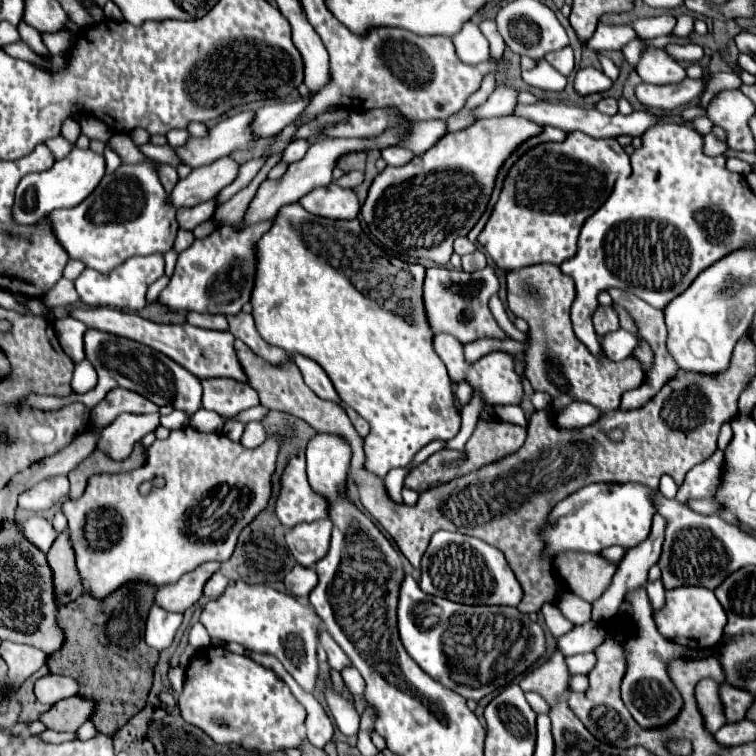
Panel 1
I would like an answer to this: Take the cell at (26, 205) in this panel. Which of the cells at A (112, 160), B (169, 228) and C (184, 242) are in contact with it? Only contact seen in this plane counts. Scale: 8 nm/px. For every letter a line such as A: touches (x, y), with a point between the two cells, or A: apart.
A: touches (104, 163)
B: touches (80, 202)
C: apart

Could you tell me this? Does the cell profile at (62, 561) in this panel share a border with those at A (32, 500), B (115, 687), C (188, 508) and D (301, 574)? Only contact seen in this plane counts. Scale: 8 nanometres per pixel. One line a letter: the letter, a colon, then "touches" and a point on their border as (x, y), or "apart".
A: apart
B: touches (70, 602)
C: touches (74, 558)
D: apart

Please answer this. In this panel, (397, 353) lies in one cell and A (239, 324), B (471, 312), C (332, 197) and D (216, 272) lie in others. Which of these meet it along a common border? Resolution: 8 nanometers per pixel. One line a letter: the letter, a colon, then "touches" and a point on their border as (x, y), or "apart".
A: touches (265, 340)
B: touches (424, 306)
C: touches (324, 216)
D: touches (256, 259)

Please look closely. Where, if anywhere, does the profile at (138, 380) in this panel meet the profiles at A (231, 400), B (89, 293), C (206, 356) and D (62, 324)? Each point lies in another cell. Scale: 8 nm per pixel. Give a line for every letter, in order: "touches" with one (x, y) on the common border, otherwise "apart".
A: touches (202, 393)
B: apart
C: touches (150, 347)
D: touches (83, 343)

